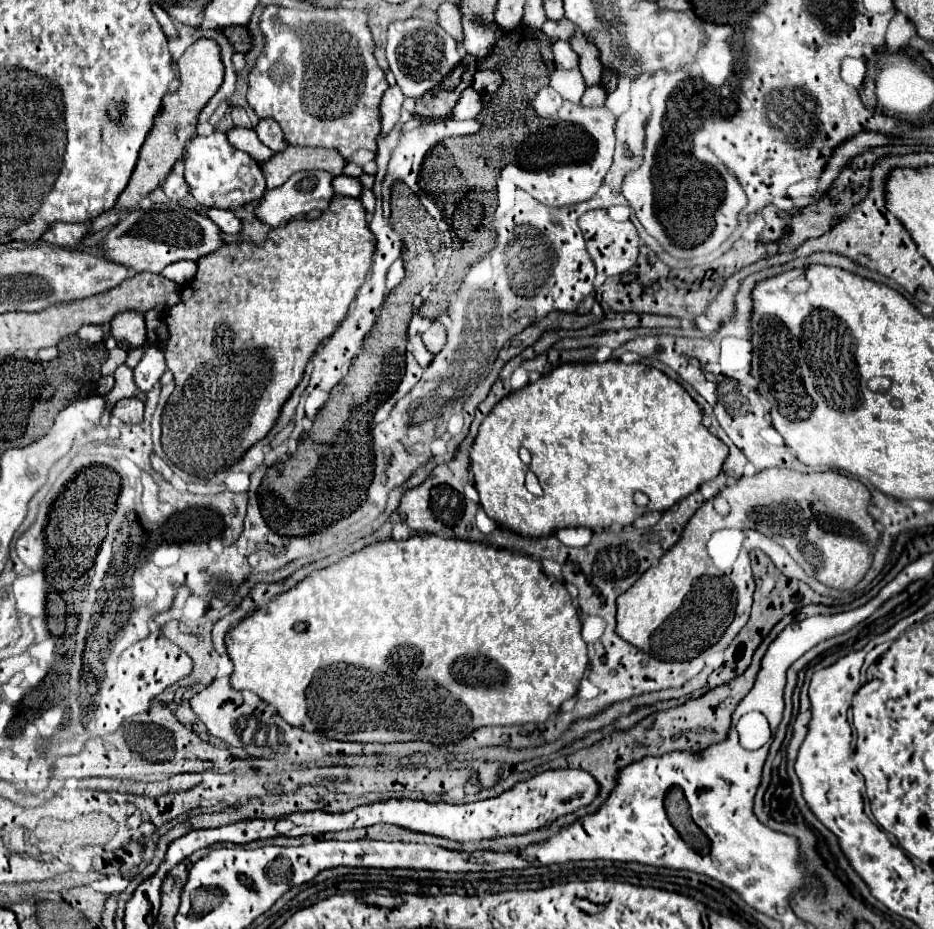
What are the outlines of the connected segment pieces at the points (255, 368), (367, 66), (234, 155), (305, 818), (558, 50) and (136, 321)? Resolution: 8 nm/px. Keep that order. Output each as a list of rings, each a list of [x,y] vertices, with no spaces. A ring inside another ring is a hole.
[[[335,195],[333,203],[329,203],[329,207],[321,213],[321,217],[317,217],[313,221],[311,219],[293,219],[293,221],[289,221],[283,227],[271,229],[267,239],[263,243],[259,243],[259,245],[251,243],[251,241],[223,243],[217,251],[213,251],[213,255],[203,255],[195,263],[197,265],[195,277],[189,283],[181,285],[181,291],[179,291],[181,301],[167,311],[169,339],[165,339],[165,343],[161,343],[167,367],[175,375],[175,391],[169,397],[169,403],[167,403],[165,411],[163,411],[163,437],[161,437],[161,443],[163,443],[165,455],[177,467],[181,467],[183,471],[187,471],[189,475],[195,475],[195,477],[217,475],[217,473],[229,469],[235,461],[239,461],[241,455],[249,449],[249,445],[257,443],[259,439],[263,439],[269,433],[269,429],[277,421],[277,413],[281,411],[281,405],[285,403],[289,393],[301,381],[309,357],[315,353],[319,343],[325,337],[329,337],[335,331],[335,327],[345,319],[347,309],[349,309],[351,301],[355,299],[357,289],[363,285],[365,275],[369,273],[369,269],[373,265],[373,255],[375,255],[375,249],[377,249],[375,245],[377,245],[377,239],[375,239],[373,231],[367,225],[365,209],[363,209],[361,201],[355,199],[355,197]]]
[[[267,5],[259,29],[265,37],[265,47],[249,71],[247,91],[247,103],[257,117],[277,121],[289,145],[337,149],[343,157],[349,157],[359,149],[375,151],[375,137],[381,133],[379,103],[389,85],[373,57],[375,45],[367,13],[357,9],[301,11],[283,5]]]
[[[213,131],[211,135],[195,135],[185,147],[185,181],[193,197],[203,207],[235,209],[263,197],[265,179],[255,159],[229,145],[225,133]]]
[[[549,769],[531,779],[515,783],[509,791],[501,795],[477,803],[465,805],[449,805],[449,803],[427,803],[413,799],[389,799],[379,803],[361,805],[347,813],[325,813],[325,811],[307,811],[305,815],[293,815],[295,829],[299,835],[305,833],[327,833],[327,831],[343,831],[353,827],[369,827],[375,823],[393,823],[405,829],[441,835],[453,841],[479,841],[491,839],[511,833],[529,833],[533,829],[543,827],[547,821],[557,819],[559,815],[571,813],[587,803],[591,803],[597,795],[597,781],[581,769]]]
[[[563,41],[553,43],[553,55],[555,55],[555,65],[559,69],[575,69],[575,67],[579,67],[577,53]]]
[[[123,311],[117,313],[111,323],[111,335],[117,339],[117,345],[125,351],[135,349],[145,345],[147,339],[147,325],[145,325],[145,315],[139,311]]]

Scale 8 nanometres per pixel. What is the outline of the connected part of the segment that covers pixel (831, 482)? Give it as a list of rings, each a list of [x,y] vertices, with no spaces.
[[[763,469],[753,477],[737,479],[731,491],[731,497],[727,497],[731,505],[729,527],[755,529],[775,539],[781,547],[787,549],[787,553],[803,567],[809,577],[833,589],[853,589],[867,573],[873,551],[877,547],[877,529],[871,515],[867,513],[871,493],[861,481],[849,479],[835,471],[799,473],[789,469]]]

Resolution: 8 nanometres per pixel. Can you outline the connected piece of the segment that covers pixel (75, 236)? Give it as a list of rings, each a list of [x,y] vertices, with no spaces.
[[[53,223],[53,227],[49,227],[45,235],[41,235],[41,241],[59,247],[75,247],[87,237],[87,229],[89,225],[85,223]]]

